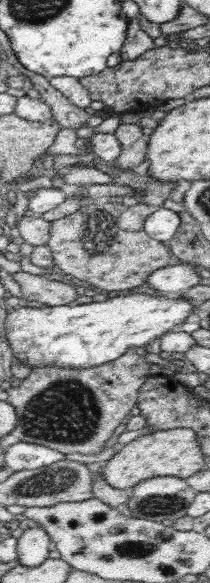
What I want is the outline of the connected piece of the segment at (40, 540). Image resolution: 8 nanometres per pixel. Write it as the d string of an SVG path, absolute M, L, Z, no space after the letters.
M27 528L18 532L17 563L29 567L40 567L50 555L50 541L48 534L41 528Z

